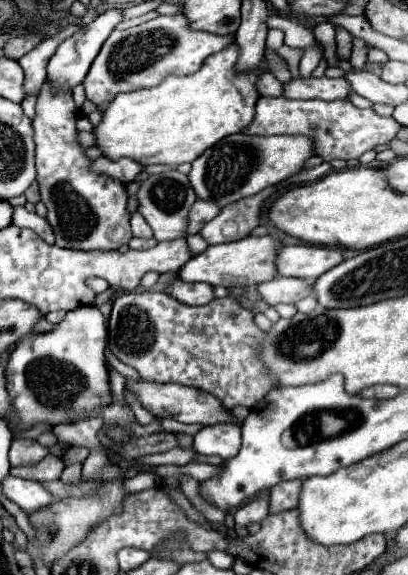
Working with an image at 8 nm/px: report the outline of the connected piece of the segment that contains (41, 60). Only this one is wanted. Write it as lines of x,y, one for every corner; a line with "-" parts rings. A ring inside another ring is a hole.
67,27
63,31
59,31
55,37
51,39
45,39
43,43
39,43
35,49
31,49
27,55
23,55
19,59
19,65
23,67
25,71
25,83
23,83
23,89
25,89
25,97
29,95
37,95
47,79
47,63
49,59
53,57
57,45
67,39
69,35
73,35
79,27

